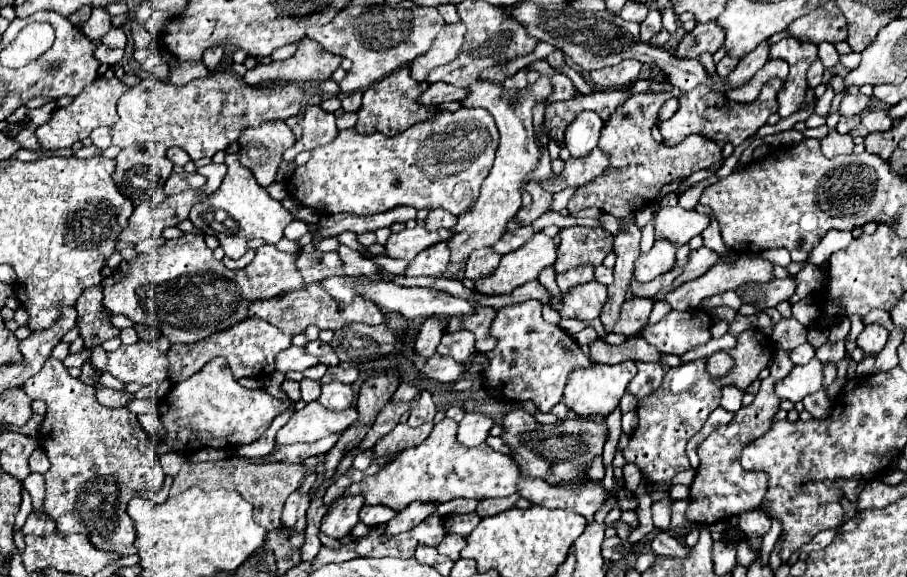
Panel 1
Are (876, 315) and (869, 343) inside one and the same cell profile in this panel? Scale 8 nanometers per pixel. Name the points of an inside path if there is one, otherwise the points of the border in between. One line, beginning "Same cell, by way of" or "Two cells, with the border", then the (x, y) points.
Two cells, with the border (866, 325), (878, 324), (879, 326), (883, 326), (883, 328), (885, 328), (885, 330), (888, 330), (890, 333)

